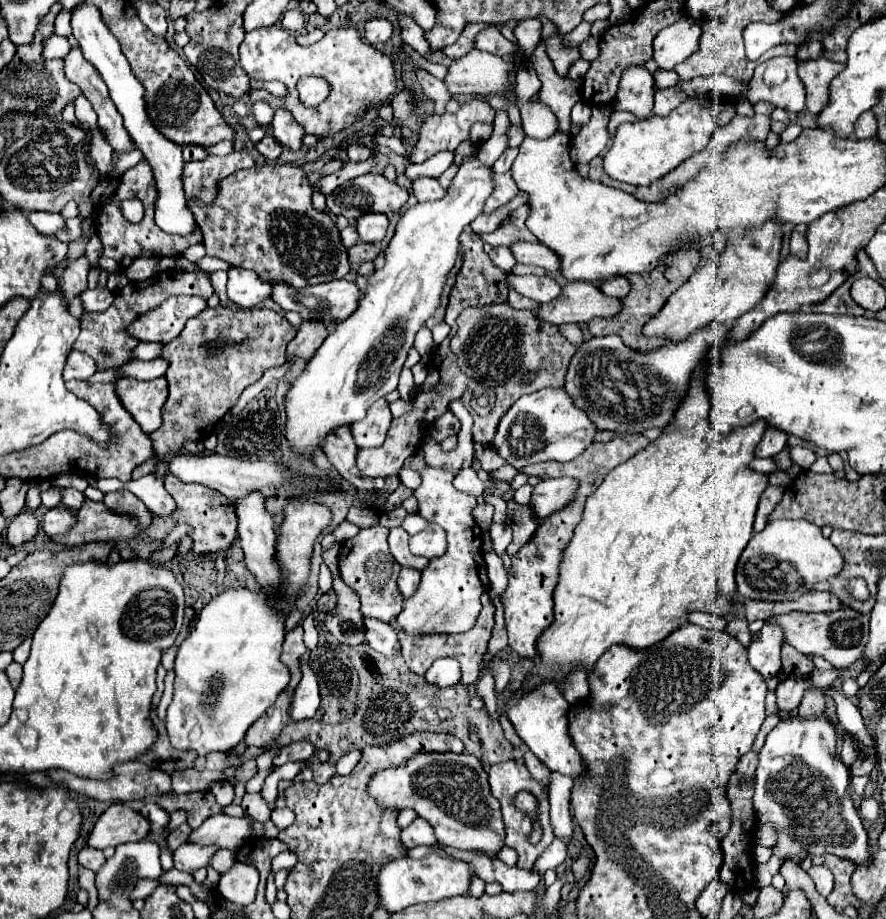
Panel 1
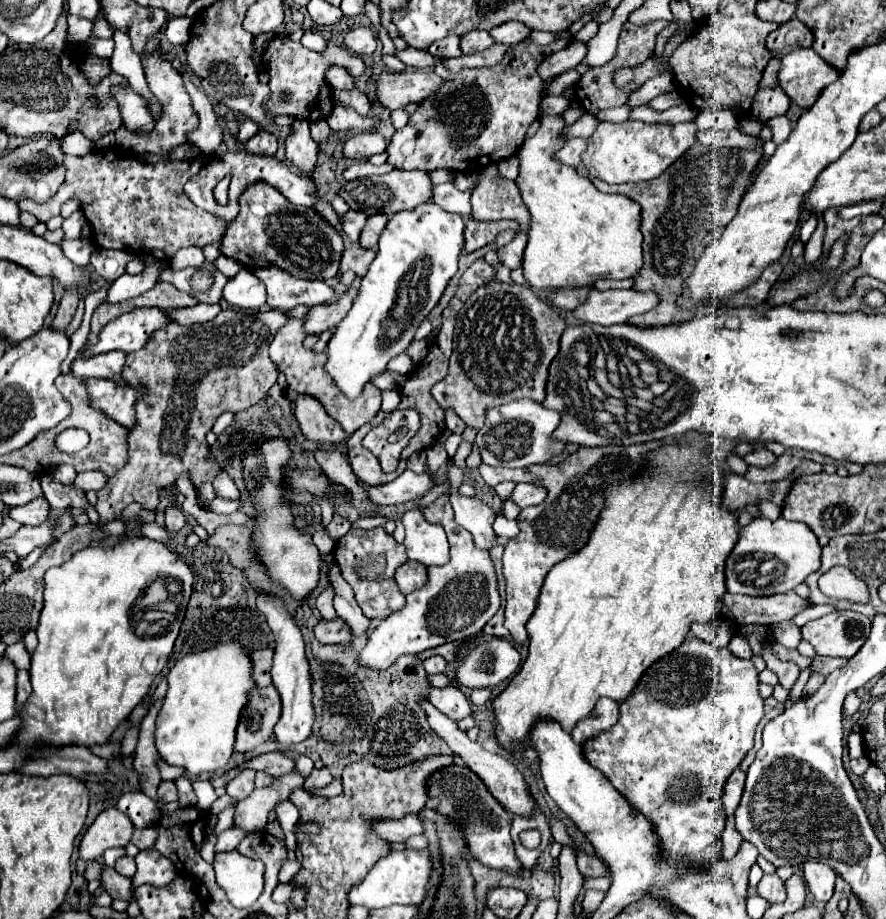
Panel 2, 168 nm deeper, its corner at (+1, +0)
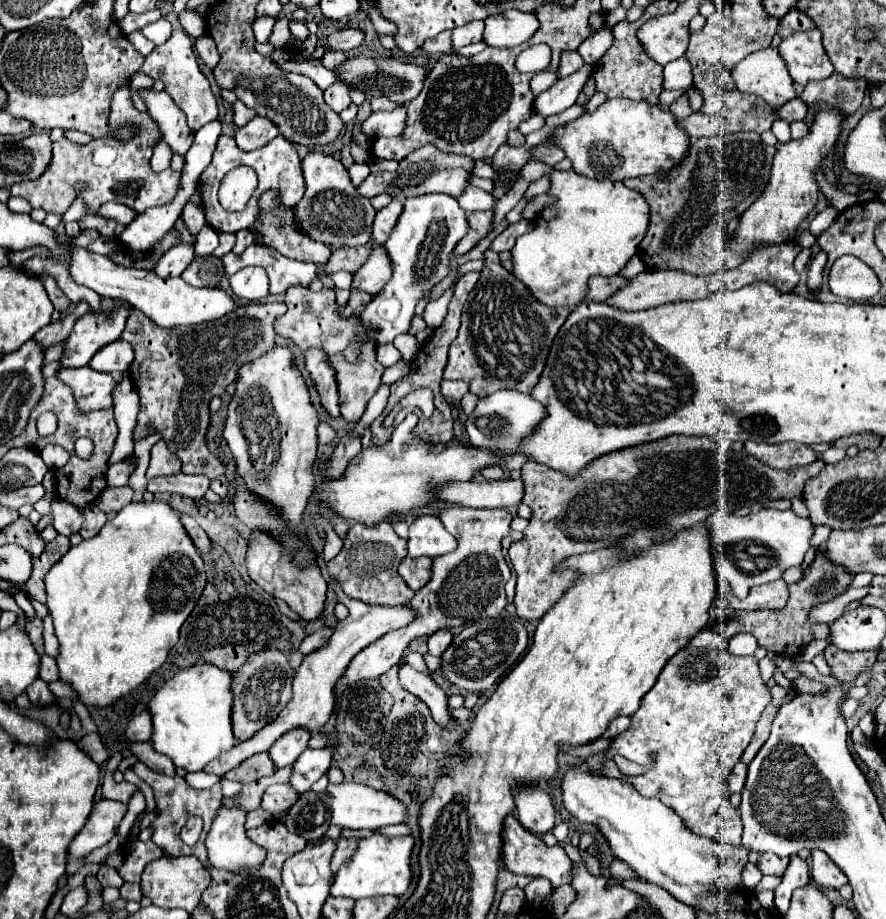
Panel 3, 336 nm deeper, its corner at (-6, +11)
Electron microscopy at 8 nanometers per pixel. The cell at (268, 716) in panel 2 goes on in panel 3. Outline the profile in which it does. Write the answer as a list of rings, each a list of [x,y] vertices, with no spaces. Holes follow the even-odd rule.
[[[267,649],[259,653],[251,653],[247,665],[231,673],[231,693],[233,693],[233,707],[231,707],[231,723],[237,741],[247,741],[253,733],[261,727],[271,723],[279,711],[291,699],[291,681],[293,681],[293,667],[283,651]]]

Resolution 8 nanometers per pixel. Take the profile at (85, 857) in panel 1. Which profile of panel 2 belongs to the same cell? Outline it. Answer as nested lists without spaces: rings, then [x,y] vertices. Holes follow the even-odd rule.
[[[102,864],[100,868],[100,882],[102,888],[112,896],[112,898],[120,898],[120,900],[130,900],[130,878],[124,878],[120,874],[114,872],[114,868],[110,868],[108,864]]]

